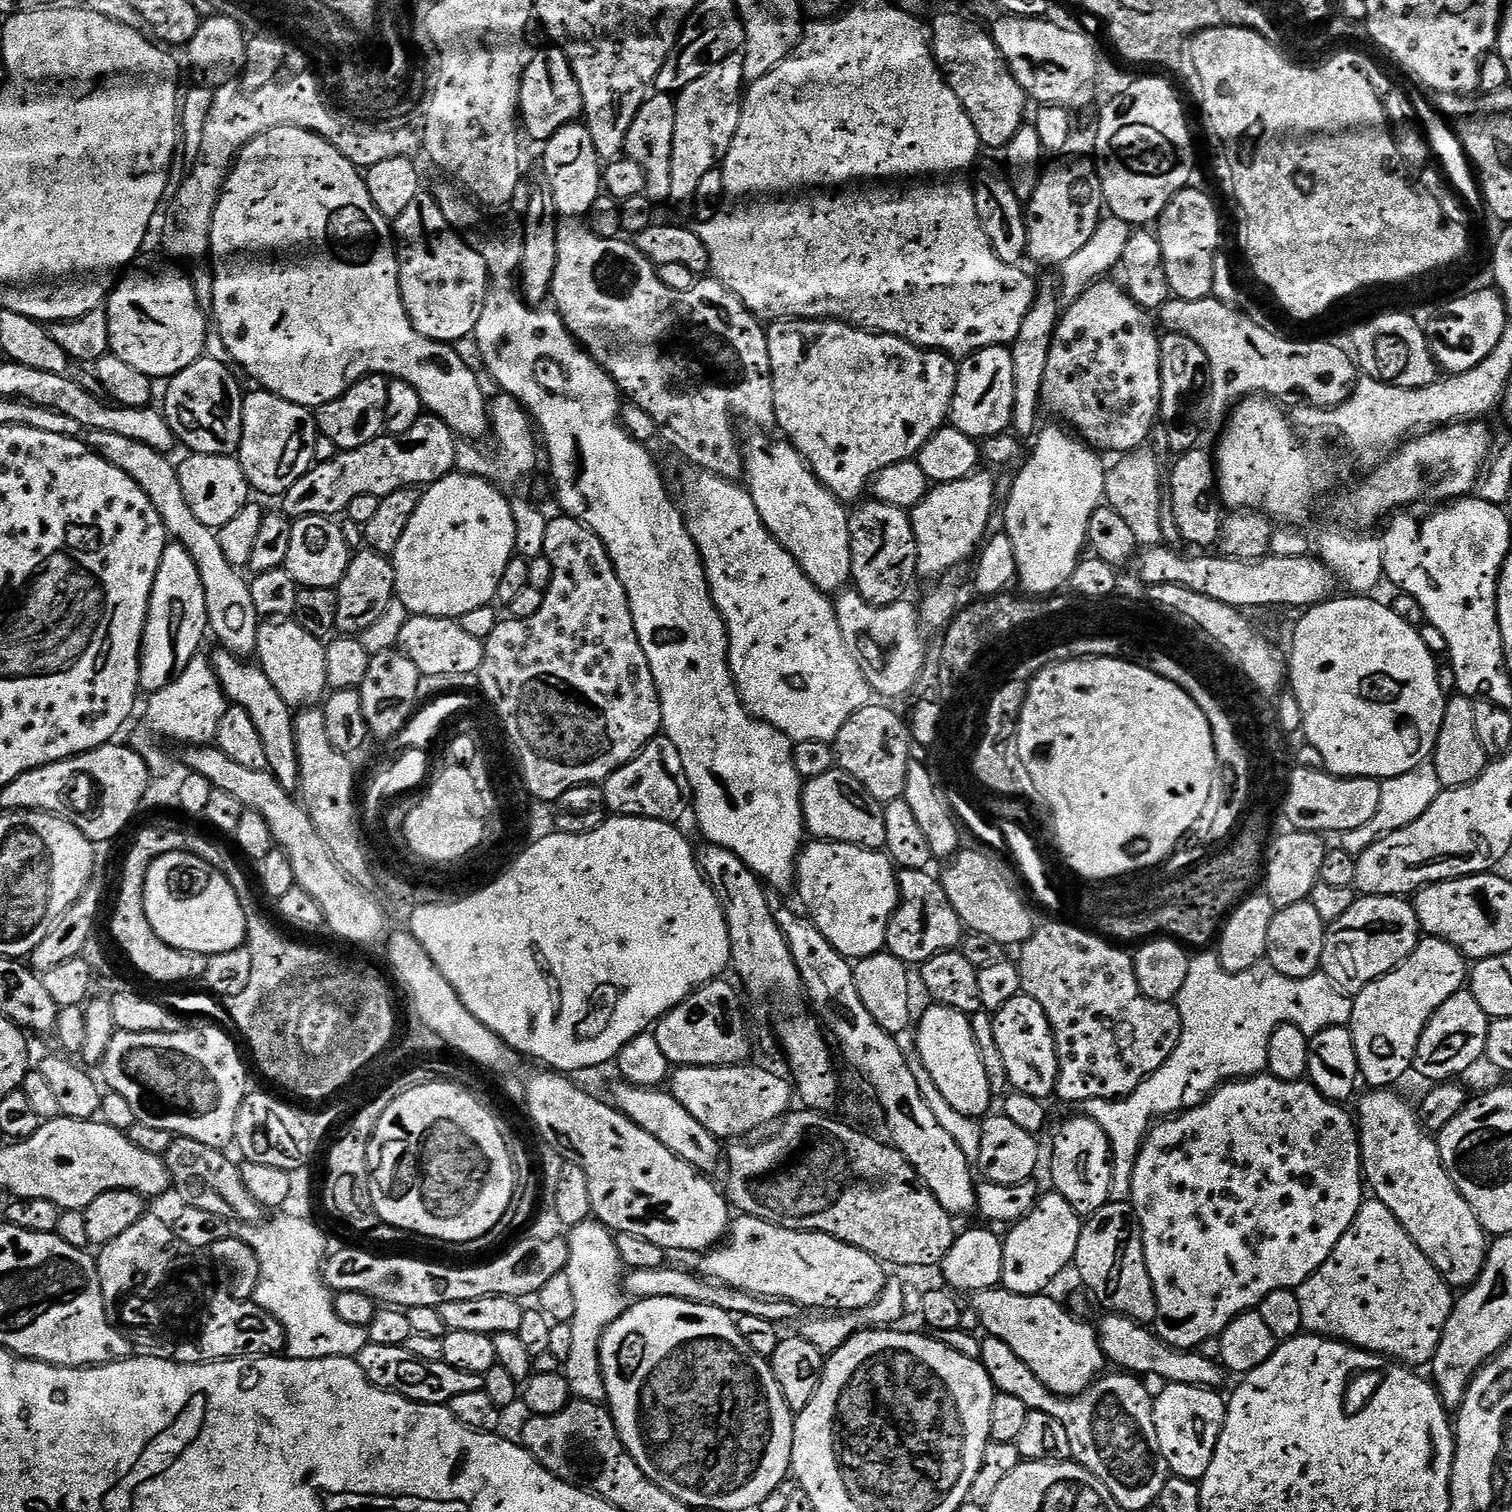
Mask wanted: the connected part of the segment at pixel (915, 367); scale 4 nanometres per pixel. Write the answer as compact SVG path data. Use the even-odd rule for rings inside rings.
M777 320L767 325L770 366L772 367L772 385L774 386L775 427L781 428L789 444L800 453L812 472L825 484L841 502L859 501L864 491L869 491L879 472L894 466L903 460L919 457L922 446L939 428L945 427L952 411L952 399L956 389L958 364L946 352L933 352L919 348L897 336L886 336L879 332L868 332L865 328L856 328L853 324L843 324L841 320Z

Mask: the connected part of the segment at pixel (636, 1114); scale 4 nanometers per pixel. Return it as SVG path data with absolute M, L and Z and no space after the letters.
M619 1082L612 1088L611 1103L626 1118L630 1118L646 1134L658 1138L666 1150L670 1150L678 1158L694 1166L699 1172L712 1174L716 1167L722 1164L722 1141L719 1136L710 1134L702 1123L686 1110L678 1098L672 1096L671 1091L660 1088L643 1088L627 1082Z

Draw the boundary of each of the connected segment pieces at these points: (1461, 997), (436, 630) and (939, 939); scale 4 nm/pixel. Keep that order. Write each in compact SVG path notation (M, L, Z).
M1470 990L1455 992L1432 1015L1413 1060L1413 1071L1433 1083L1443 1083L1461 1077L1487 1053L1490 1017L1482 1010Z
M409 615L405 626L402 627L398 648L406 654L406 658L410 658L410 662L414 662L414 666L418 666L421 677L466 676L472 678L479 673L484 657L484 641L466 634L466 630L462 630L459 622L447 616Z
M905 868L898 876L900 905L886 930L886 951L909 966L919 966L938 954L959 949L966 935L964 923L958 918L954 906L950 906L950 898L946 898L943 883L930 873Z

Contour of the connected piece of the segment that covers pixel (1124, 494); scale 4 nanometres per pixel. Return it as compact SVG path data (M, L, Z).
M1140 450L1137 451L1134 455L1119 459L1120 461L1113 469L1112 467L1105 473L1105 481L1104 481L1104 493L1105 493L1105 501L1109 507L1121 515L1123 519L1128 523L1130 530L1134 533L1134 538L1137 542L1137 545L1142 548L1149 547L1159 547L1163 543L1163 520L1164 514L1162 514L1162 474L1160 472L1160 464L1157 458L1150 452L1149 450Z

